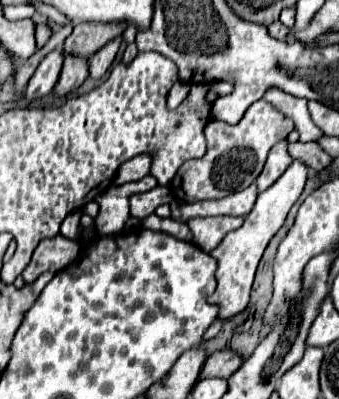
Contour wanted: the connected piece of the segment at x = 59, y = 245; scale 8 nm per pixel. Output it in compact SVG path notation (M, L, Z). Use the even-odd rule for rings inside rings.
M62 234L54 238L46 238L34 250L34 256L28 268L22 272L26 282L34 282L42 272L57 272L71 264L80 254L80 243L68 239Z

